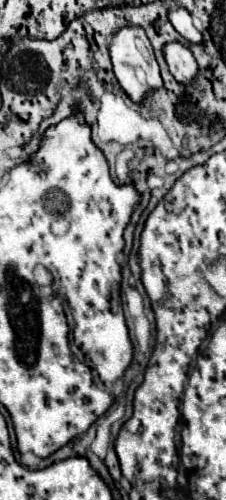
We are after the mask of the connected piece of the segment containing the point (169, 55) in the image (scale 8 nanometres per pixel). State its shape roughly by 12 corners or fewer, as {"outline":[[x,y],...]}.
{"outline":[[166,42],[164,58],[180,84],[196,76],[190,48],[182,42]]}

